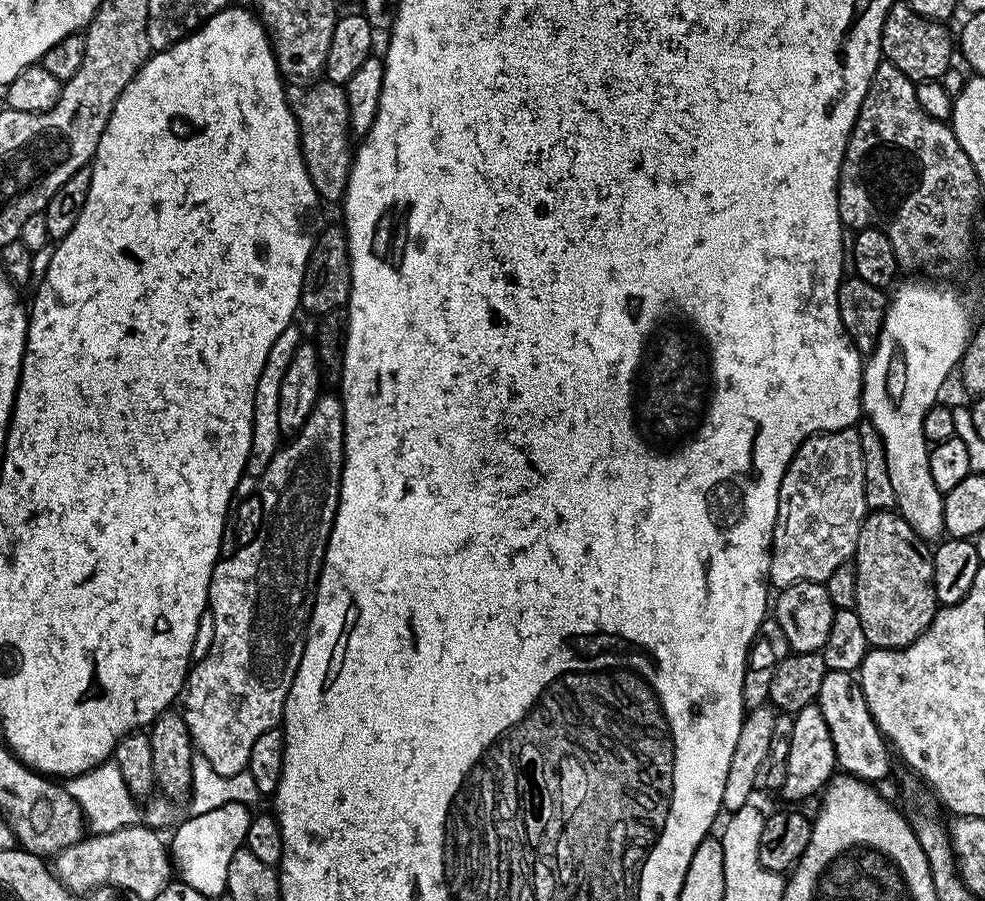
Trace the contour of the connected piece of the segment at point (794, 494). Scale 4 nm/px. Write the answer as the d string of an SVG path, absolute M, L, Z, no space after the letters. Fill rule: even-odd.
M859 431L821 432L803 440L788 463L782 486L778 490L778 518L772 531L772 561L768 563L771 587L779 590L799 580L825 582L838 566L855 557L858 530L868 511L869 506L864 497Z

